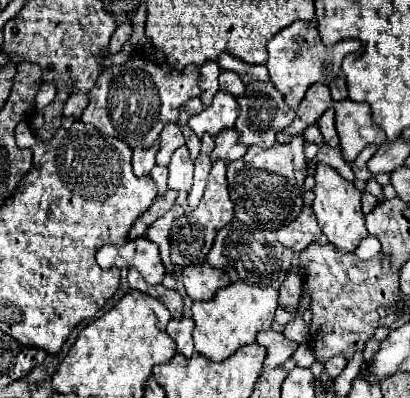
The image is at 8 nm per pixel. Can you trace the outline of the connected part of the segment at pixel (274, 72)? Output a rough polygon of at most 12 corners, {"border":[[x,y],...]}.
{"border":[[295,21],[269,43],[267,69],[297,109],[315,83],[341,75],[357,39],[323,45],[313,23]]}

